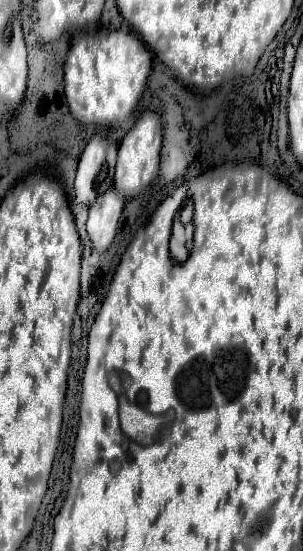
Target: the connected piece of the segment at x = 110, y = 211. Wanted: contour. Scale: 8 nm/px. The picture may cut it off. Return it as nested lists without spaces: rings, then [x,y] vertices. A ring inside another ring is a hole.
[[[109,189],[109,193],[105,193],[105,197],[99,197],[89,207],[87,233],[89,233],[91,245],[97,253],[105,253],[111,247],[123,207],[125,207],[125,201],[121,201],[121,197],[117,197],[115,189]]]

